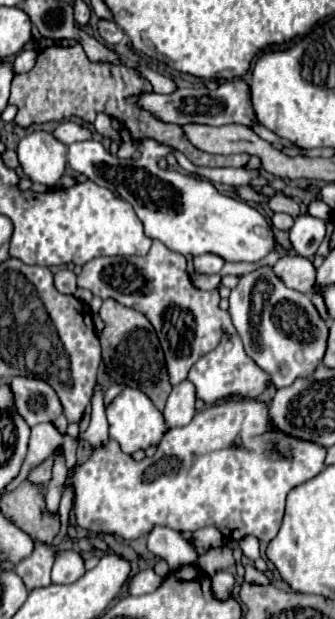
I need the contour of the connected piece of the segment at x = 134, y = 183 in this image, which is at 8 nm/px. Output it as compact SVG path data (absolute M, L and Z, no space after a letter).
M84 140L84 142L74 142L68 146L68 164L72 170L78 174L84 174L88 180L94 184L100 184L116 194L120 194L124 200L128 200L138 214L138 218L144 224L144 232L148 238L156 238L164 242L168 248L180 252L180 254L218 254L228 262L256 262L256 258L264 258L272 246L274 246L274 236L272 228L266 222L266 218L252 206L248 206L244 200L236 200L230 196L220 194L208 180L202 178L192 178L188 174L176 172L176 170L162 170L158 166L158 160L168 156L168 146L160 144L156 140L140 140L140 158L118 158L110 154L100 142L96 140Z

